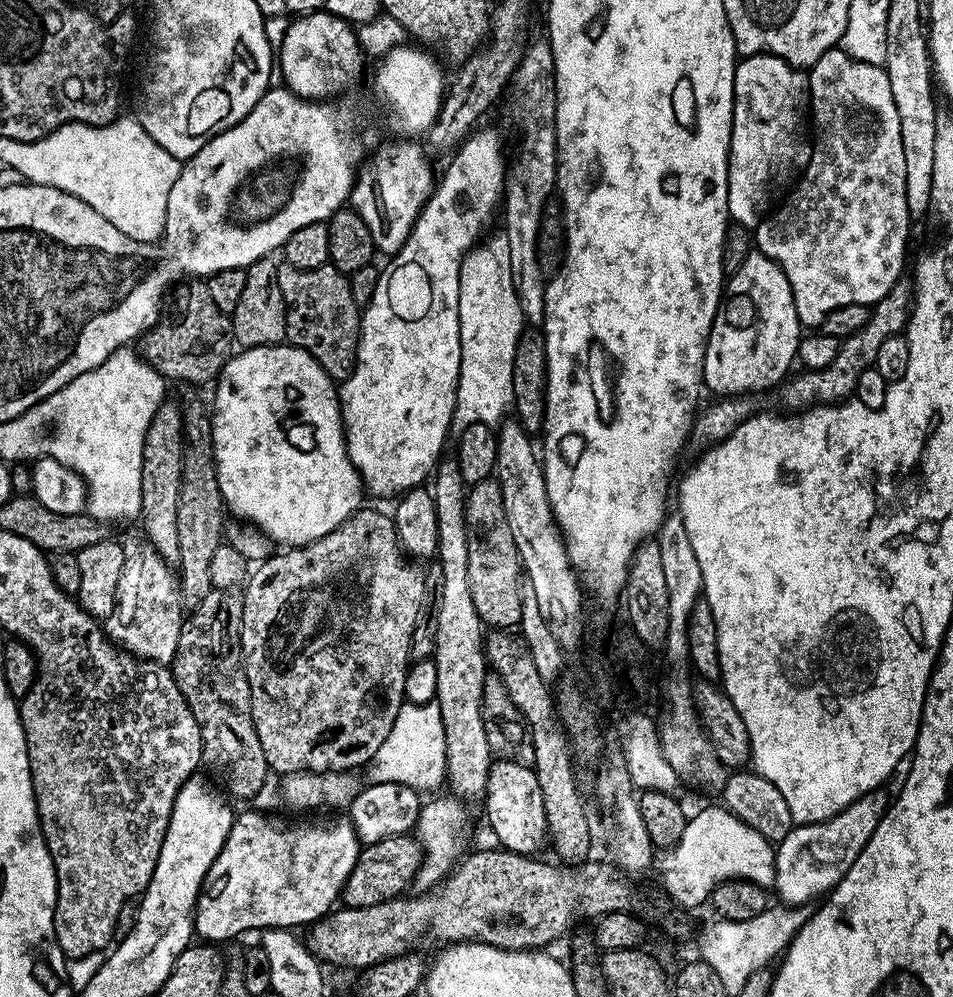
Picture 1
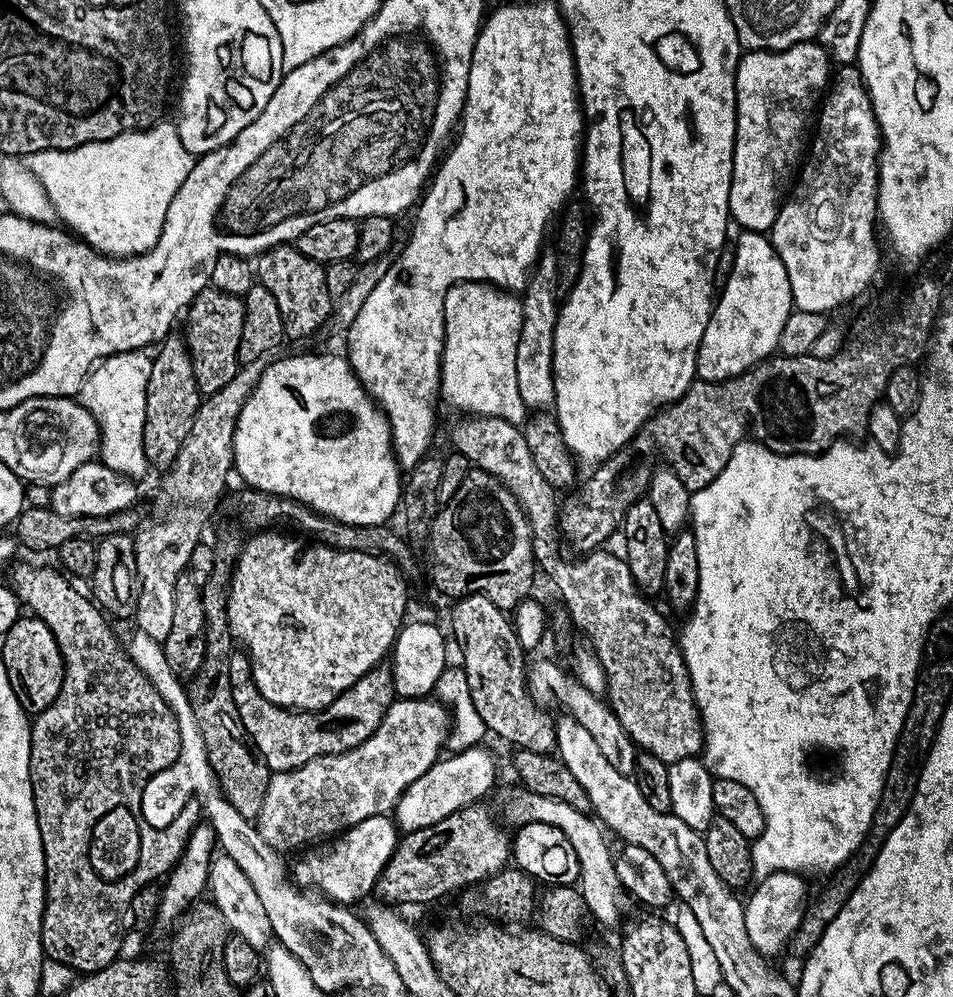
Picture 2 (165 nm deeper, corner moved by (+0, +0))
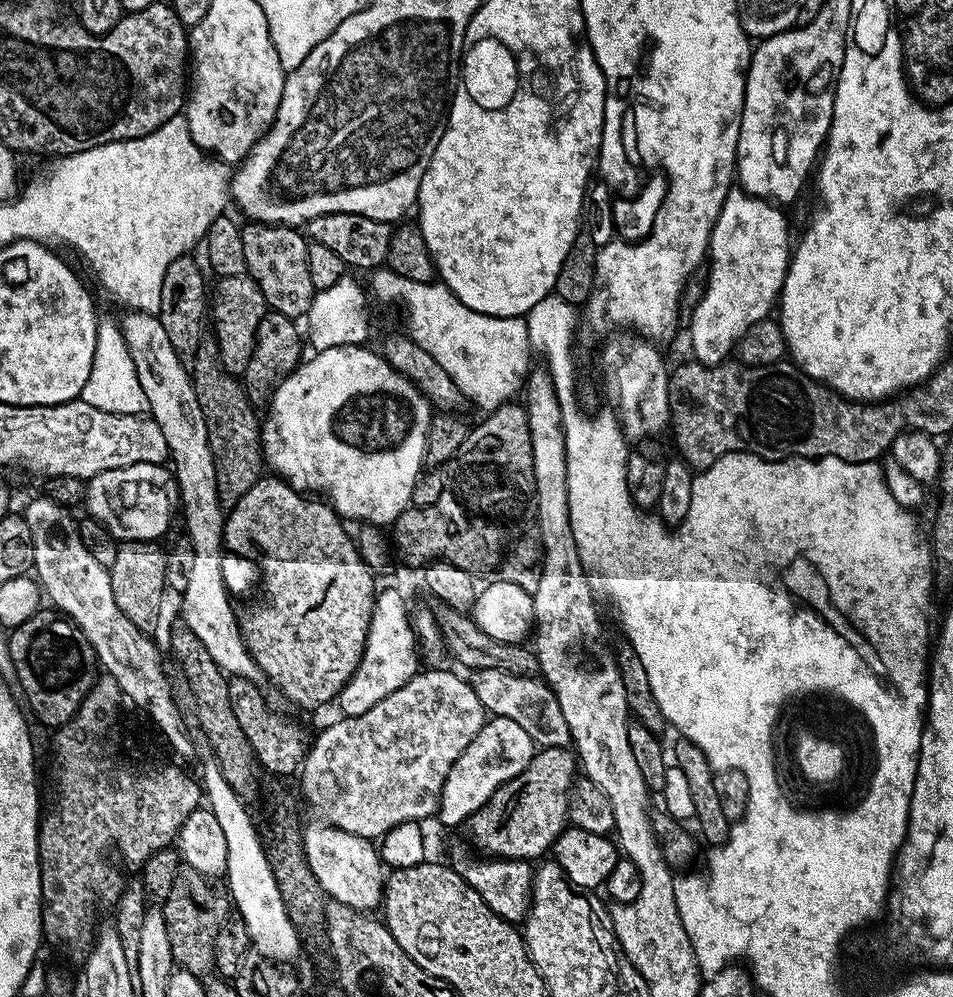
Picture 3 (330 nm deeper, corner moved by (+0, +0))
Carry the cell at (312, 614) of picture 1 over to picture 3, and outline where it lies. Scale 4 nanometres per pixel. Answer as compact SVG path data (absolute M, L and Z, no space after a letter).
M233 676L228 681L230 706L234 706L238 726L242 726L242 730L246 734L246 742L250 742L256 755L256 763L265 773L273 772L276 776L293 775L292 777L295 777L298 769L303 765L305 756L308 755L310 736L307 736L294 721L279 716L264 701L263 694L256 687L257 685L253 681L241 676Z

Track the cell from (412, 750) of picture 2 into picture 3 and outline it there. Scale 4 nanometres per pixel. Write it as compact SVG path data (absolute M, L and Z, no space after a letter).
M440 670L417 672L402 690L394 690L366 714L339 718L311 741L298 781L309 806L316 811L313 813L324 823L350 834L383 838L400 823L424 822L427 816L437 815L446 778L466 746L484 728L486 711L477 696L469 708L460 704L456 688L465 679L463 675L436 671Z

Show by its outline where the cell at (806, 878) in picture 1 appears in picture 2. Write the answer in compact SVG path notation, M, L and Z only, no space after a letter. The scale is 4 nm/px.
M771 872L759 881L760 885L756 889L753 887L747 893L748 900L746 896L743 901L746 934L750 936L754 950L760 952L761 956L773 958L783 948L785 951L789 947L792 935L798 930L810 900L804 880L805 877L799 872Z

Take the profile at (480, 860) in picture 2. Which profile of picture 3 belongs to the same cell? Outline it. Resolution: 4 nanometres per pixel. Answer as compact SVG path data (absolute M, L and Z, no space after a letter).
M571 747L540 748L522 774L503 784L473 816L468 817L466 829L472 835L471 847L485 857L497 860L536 862L547 857L552 851L552 843L569 827L568 795L572 793L577 776L578 757Z

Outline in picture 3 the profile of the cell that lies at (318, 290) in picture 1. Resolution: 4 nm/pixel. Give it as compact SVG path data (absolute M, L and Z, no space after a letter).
M245 223L240 229L242 246L246 253L248 275L262 290L265 305L278 314L286 314L299 321L307 317L317 290L310 282L307 250L309 241L299 227L286 224Z

